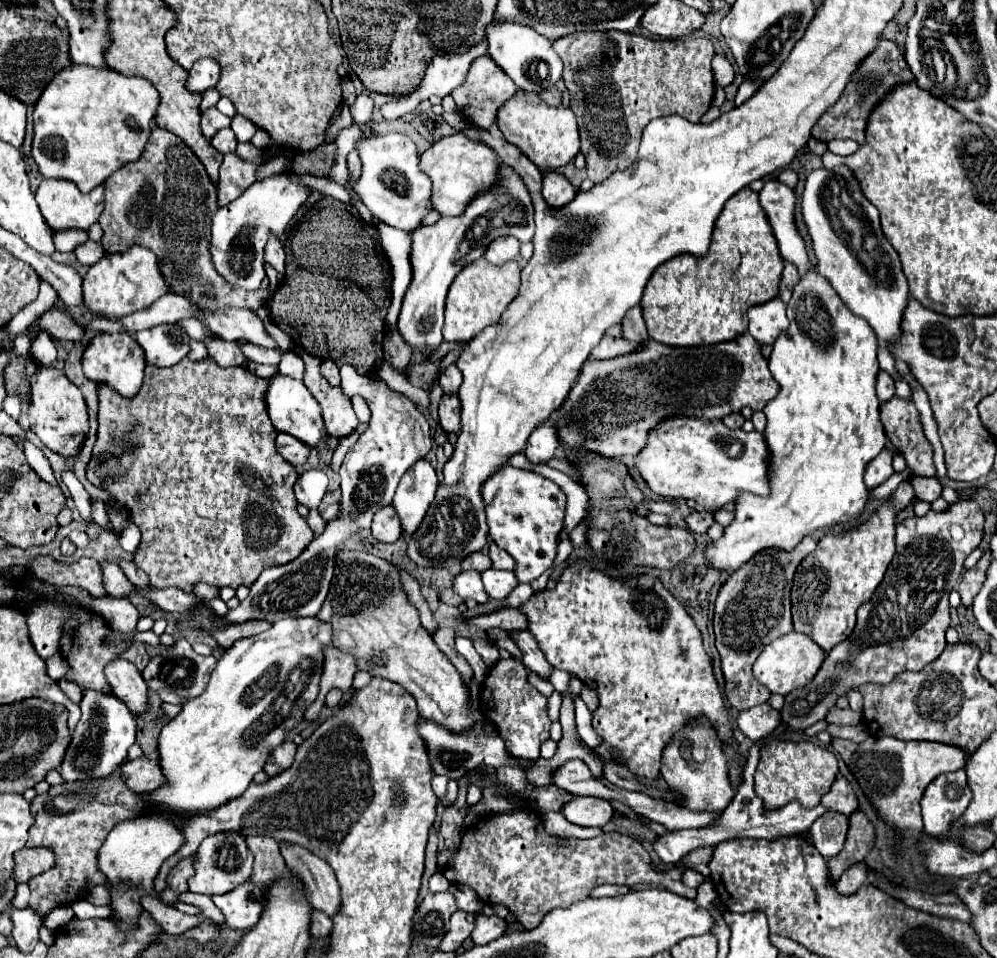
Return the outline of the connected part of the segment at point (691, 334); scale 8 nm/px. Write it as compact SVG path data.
M743 188L723 206L723 212L715 222L709 252L705 256L679 254L673 260L663 262L649 278L641 306L651 340L667 346L697 346L719 344L741 336L747 330L747 310L755 304L769 302L779 294L781 272L783 258L779 254L767 214L759 204L759 194L751 188Z

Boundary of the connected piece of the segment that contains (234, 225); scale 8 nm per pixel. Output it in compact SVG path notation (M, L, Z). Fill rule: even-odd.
M277 174L263 182L253 182L237 200L219 208L211 226L211 258L215 270L231 286L245 290L257 290L265 272L259 272L259 260L263 260L263 248L269 234L283 236L293 226L293 214L307 200L309 190L295 184L289 176Z

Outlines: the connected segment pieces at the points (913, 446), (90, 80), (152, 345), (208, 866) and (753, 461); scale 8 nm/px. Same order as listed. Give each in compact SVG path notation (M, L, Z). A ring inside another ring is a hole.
M897 396L891 398L889 402L881 404L881 422L887 438L901 452L907 466L917 476L935 476L933 446L923 434L915 404Z
M71 62L71 66L63 68L53 76L53 80L43 90L41 98L35 104L33 158L39 166L39 172L45 178L71 180L77 184L81 192L90 192L93 186L103 184L125 162L135 162L141 156L141 150L145 148L145 142L151 134L157 106L159 106L159 94L149 80L125 76L111 68L79 66Z
M161 324L141 334L135 334L137 342L145 350L145 358L155 366L175 366L189 354L189 334L181 324Z
M231 830L209 834L197 848L197 854L193 858L193 868L195 874L187 880L187 884L189 884L189 892L197 892L197 894L207 894L207 896L225 894L233 890L233 886L249 880L253 870L253 854L245 842L245 834Z
M673 416L661 420L653 430L649 430L649 438L643 450L635 456L635 468L645 484L663 498L673 500L689 500L693 498L699 506L719 510L725 504L733 502L737 490L767 494L769 482L765 482L767 468L765 466L765 440L759 432L743 432L741 428L727 428L721 420L705 420L705 418L689 418L689 416Z

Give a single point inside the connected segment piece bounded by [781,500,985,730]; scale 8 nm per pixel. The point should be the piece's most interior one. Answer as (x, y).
(902, 627)

